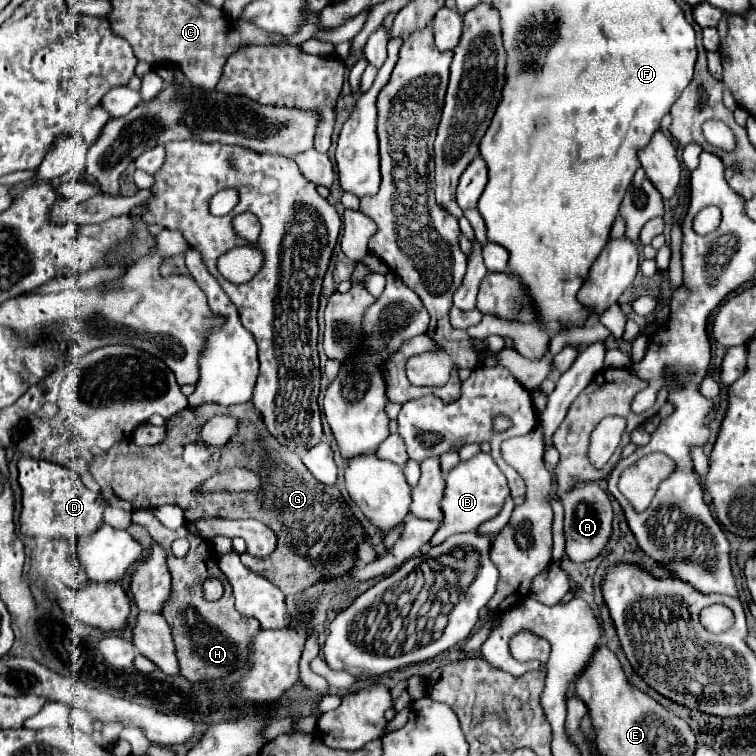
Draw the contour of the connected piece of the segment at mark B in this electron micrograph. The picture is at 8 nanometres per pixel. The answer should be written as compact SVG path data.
M479 453L471 461L459 463L455 469L451 469L445 475L445 491L443 491L443 499L441 499L443 523L437 529L437 533L433 535L431 545L439 545L455 533L475 531L481 523L493 519L501 511L507 497L509 497L507 479L501 473L501 469L493 463L489 453Z

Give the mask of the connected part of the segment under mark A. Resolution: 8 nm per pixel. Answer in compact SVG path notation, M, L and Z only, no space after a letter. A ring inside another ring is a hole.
M607 367L601 369L591 383L581 391L581 395L577 395L577 399L571 403L563 423L559 425L559 429L553 435L553 445L555 449L561 453L561 461L557 465L557 495L565 507L565 537L567 537L567 557L575 563L585 563L591 561L595 557L601 555L601 551L605 549L605 545L611 539L611 523L613 523L613 509L611 509L611 501L607 497L607 493L595 485L591 487L591 481L599 481L603 477L607 477L611 473L611 469L615 467L615 463L621 459L621 449L629 443L629 433L637 427L641 427L647 419L655 417L659 413L659 409L665 405L667 401L667 393L669 389L675 385L673 379L669 379L669 385L661 391L657 391L657 401L655 405L641 413L635 415L631 411L631 399L635 397L637 391L647 387L647 381L639 379L637 375L633 375L629 369L615 369L615 367ZM609 415L619 415L627 419L627 429L623 435L623 443L619 445L619 449L615 451L615 457L609 459L609 463L603 469L595 469L587 457L587 449L589 449L589 435L591 431L599 425L599 421L603 417Z

